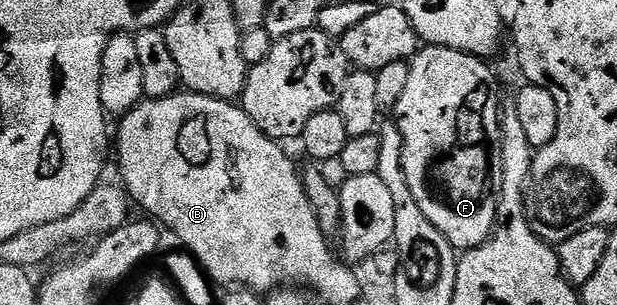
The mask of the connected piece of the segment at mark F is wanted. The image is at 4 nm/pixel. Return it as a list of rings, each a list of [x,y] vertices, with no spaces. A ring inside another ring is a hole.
[[[423,46],[413,59],[409,60],[410,72],[408,73],[408,86],[404,89],[400,101],[393,109],[392,115],[400,129],[400,137],[404,139],[404,177],[408,177],[408,189],[412,189],[412,197],[416,197],[416,205],[424,212],[424,217],[444,233],[444,237],[459,252],[465,253],[471,247],[478,247],[482,243],[487,243],[494,233],[498,221],[498,196],[500,194],[500,98],[498,99],[498,79],[494,76],[494,71],[489,66],[487,60],[478,59],[475,55],[469,55],[456,49],[447,47]]]

